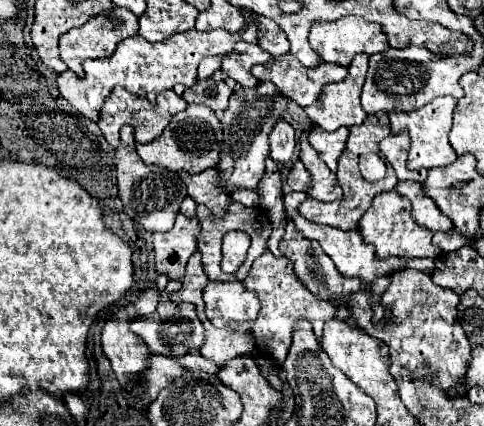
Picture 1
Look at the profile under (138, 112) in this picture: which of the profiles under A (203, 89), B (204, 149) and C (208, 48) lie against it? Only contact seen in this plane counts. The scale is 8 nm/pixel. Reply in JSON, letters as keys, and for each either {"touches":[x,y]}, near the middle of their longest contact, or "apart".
{"A":{"touches":[180,96]},"B":{"touches":[164,128]},"C":{"touches":[131,93]}}

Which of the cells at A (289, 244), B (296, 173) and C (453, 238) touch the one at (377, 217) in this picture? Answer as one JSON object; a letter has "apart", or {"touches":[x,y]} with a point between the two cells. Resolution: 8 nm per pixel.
{"A":"apart","B":"apart","C":{"touches":[435,245]}}

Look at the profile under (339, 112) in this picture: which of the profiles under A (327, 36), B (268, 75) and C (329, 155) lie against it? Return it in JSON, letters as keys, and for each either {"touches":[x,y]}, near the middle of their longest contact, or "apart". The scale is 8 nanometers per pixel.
{"A":{"touches":[355,55]},"B":{"touches":[325,85]},"C":{"touches":[330,131]}}

